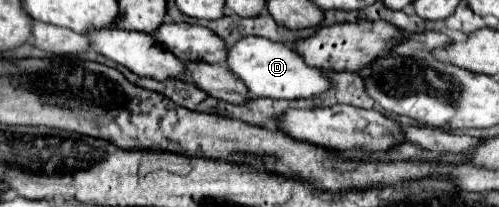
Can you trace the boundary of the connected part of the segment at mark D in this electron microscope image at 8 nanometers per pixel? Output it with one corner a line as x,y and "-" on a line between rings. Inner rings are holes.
244,36
234,46
230,46
226,54
226,66
254,98
264,96
294,100
316,96
316,92
324,92
324,88
328,88
328,80
324,78
322,70
306,66
304,60
296,56
290,46
272,42
262,36

